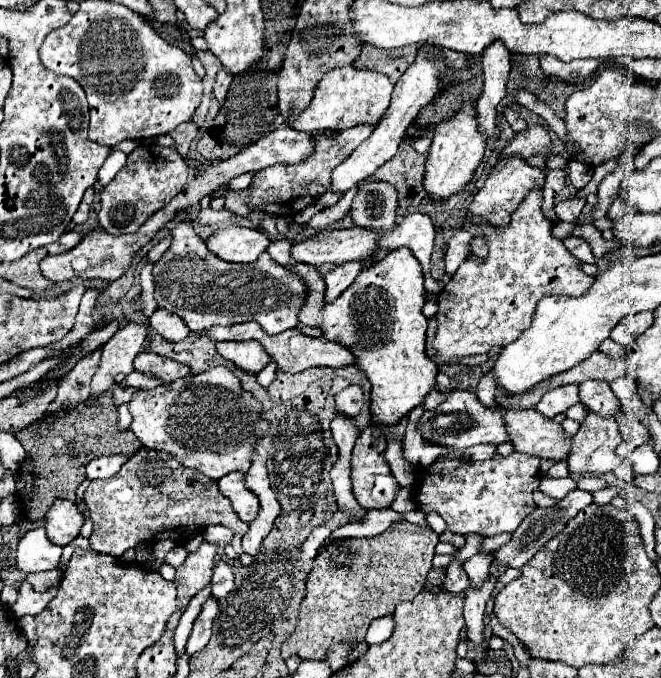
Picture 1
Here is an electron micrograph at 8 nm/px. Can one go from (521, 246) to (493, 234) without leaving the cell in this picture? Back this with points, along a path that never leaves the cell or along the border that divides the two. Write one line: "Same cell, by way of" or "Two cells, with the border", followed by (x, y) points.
Same cell, by way of (521, 240)

